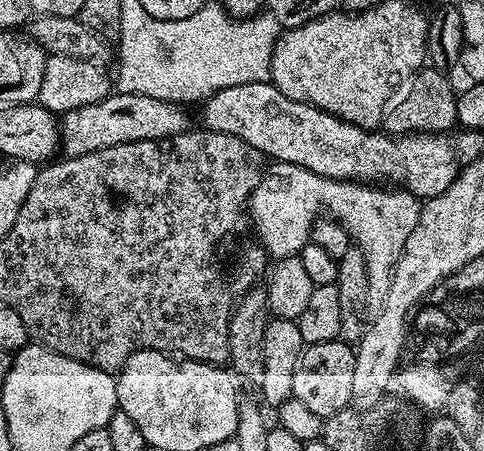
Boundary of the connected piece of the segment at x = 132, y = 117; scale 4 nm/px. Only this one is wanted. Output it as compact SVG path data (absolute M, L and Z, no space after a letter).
M120 92L105 97L101 102L81 106L61 116L61 152L64 157L93 154L109 146L125 142L164 140L188 131L187 112L182 103L161 98L149 98L136 92Z

